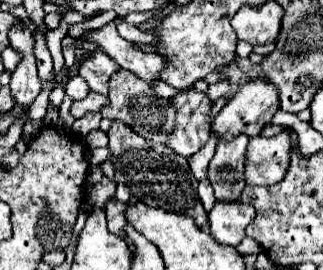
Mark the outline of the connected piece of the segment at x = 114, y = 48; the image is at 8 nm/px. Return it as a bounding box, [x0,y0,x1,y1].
[81,21,163,83]

